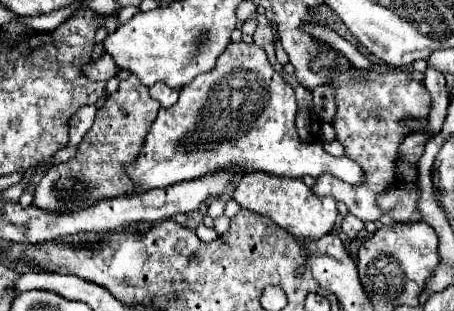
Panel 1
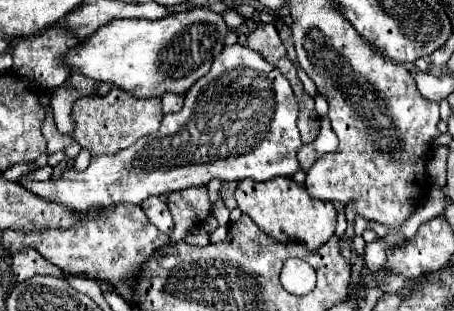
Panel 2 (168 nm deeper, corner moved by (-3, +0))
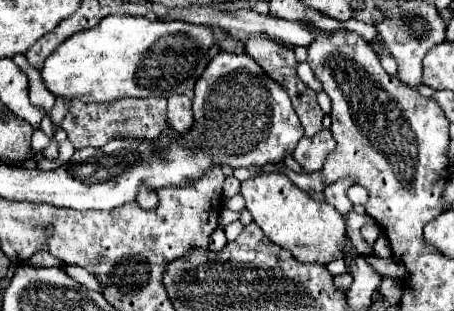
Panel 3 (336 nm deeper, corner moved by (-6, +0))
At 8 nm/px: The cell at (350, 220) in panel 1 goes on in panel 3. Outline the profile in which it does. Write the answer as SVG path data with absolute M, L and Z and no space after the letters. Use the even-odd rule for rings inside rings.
M358 184L350 186L346 190L346 194L348 194L348 198L353 205L365 205L368 201L368 190L364 186L358 186Z

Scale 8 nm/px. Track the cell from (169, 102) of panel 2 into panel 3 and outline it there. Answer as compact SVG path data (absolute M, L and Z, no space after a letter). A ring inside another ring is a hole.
M170 96L168 98L168 122L180 134L190 132L194 126L192 100L188 96Z

